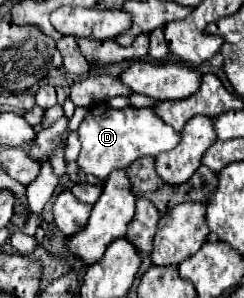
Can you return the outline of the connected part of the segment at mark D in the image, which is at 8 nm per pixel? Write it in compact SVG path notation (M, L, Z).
M108 102L88 106L78 134L82 140L78 166L84 174L94 174L100 180L106 180L112 170L128 168L138 158L168 152L180 142L180 132L174 132L174 128L170 128L156 112L150 112L150 108L126 106L116 110Z

